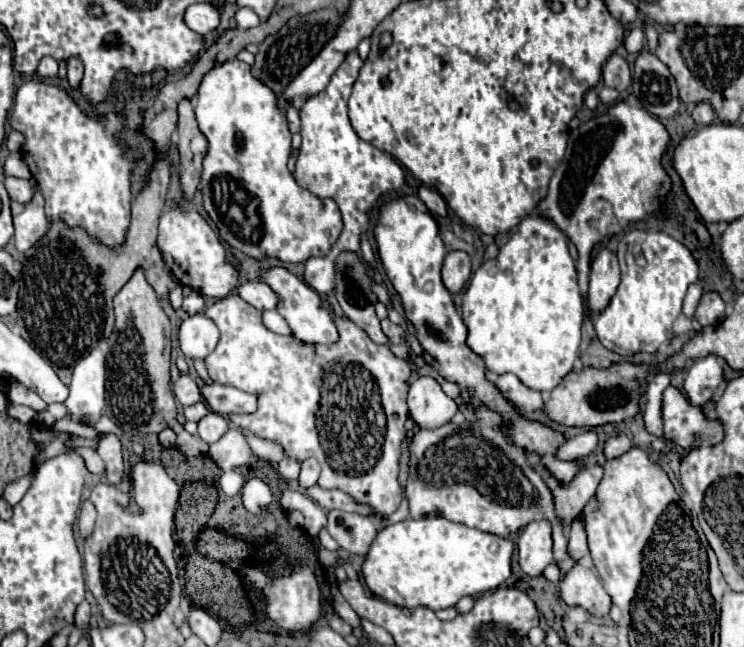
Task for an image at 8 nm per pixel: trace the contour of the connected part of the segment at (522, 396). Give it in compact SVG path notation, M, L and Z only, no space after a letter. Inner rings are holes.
M499 375L495 385L519 407L523 413L539 411L545 407L545 399L541 391L533 391L531 387L525 387L515 375Z

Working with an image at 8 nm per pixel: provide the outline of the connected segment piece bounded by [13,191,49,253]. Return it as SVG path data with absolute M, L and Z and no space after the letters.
M39 191L33 195L25 211L13 217L13 225L15 225L15 247L21 253L25 253L29 247L33 247L33 243L37 243L43 235L47 235L49 221L45 219L43 197Z

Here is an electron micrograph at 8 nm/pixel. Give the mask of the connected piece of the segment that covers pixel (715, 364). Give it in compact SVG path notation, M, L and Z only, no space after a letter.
M705 355L701 359L695 359L689 367L683 389L693 405L705 405L723 381L725 373L721 359L717 355Z

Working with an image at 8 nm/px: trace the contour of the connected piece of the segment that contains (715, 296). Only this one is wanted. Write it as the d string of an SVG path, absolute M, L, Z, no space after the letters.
M703 293L701 301L699 301L699 307L695 311L695 319L703 327L709 327L709 325L715 325L719 321L723 311L725 311L725 303L719 297L719 293Z

